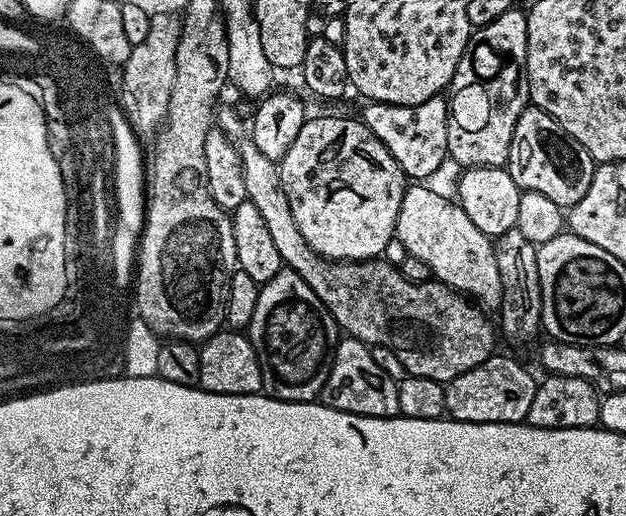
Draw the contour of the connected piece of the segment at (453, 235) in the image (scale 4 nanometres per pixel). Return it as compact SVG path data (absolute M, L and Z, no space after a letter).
M430 186L407 187L400 202L394 235L397 243L402 243L402 252L419 259L429 275L448 288L463 290L493 285L498 279L498 263L494 257L495 245L490 245L493 244L491 237L472 226L461 204L453 199L445 200L440 193L426 187Z

